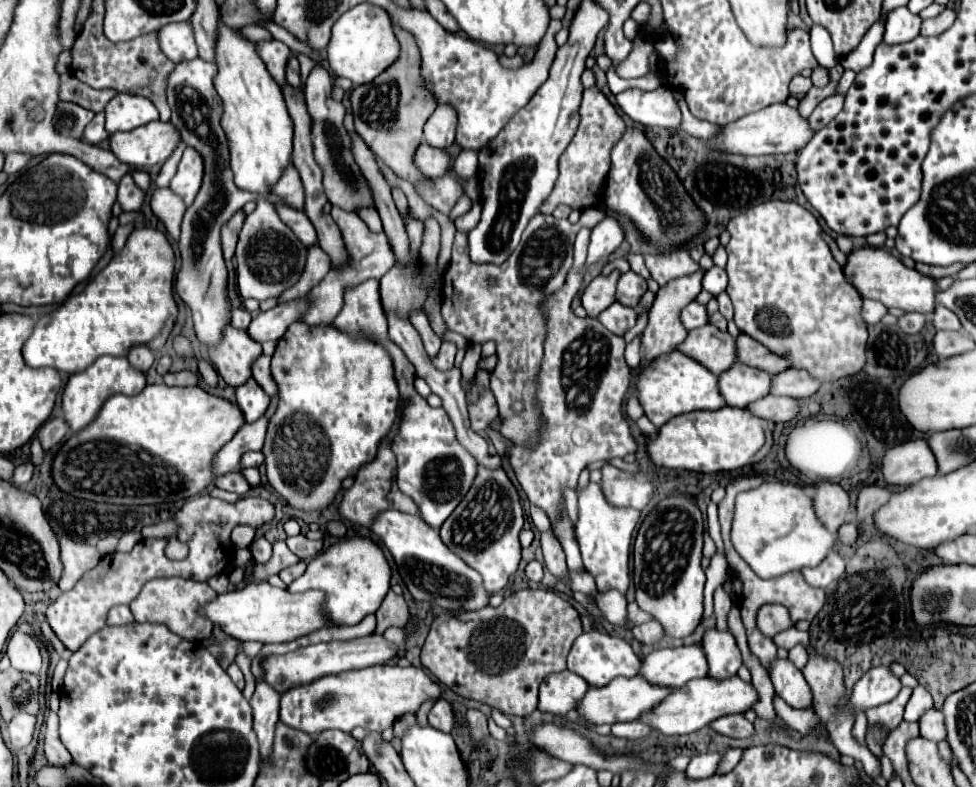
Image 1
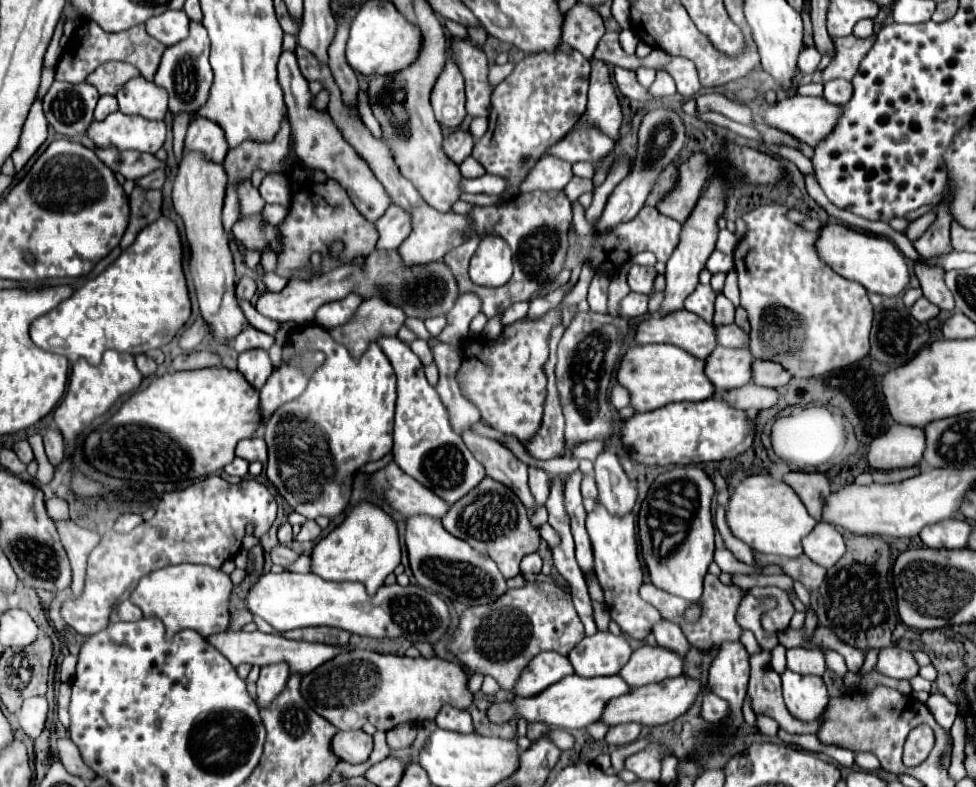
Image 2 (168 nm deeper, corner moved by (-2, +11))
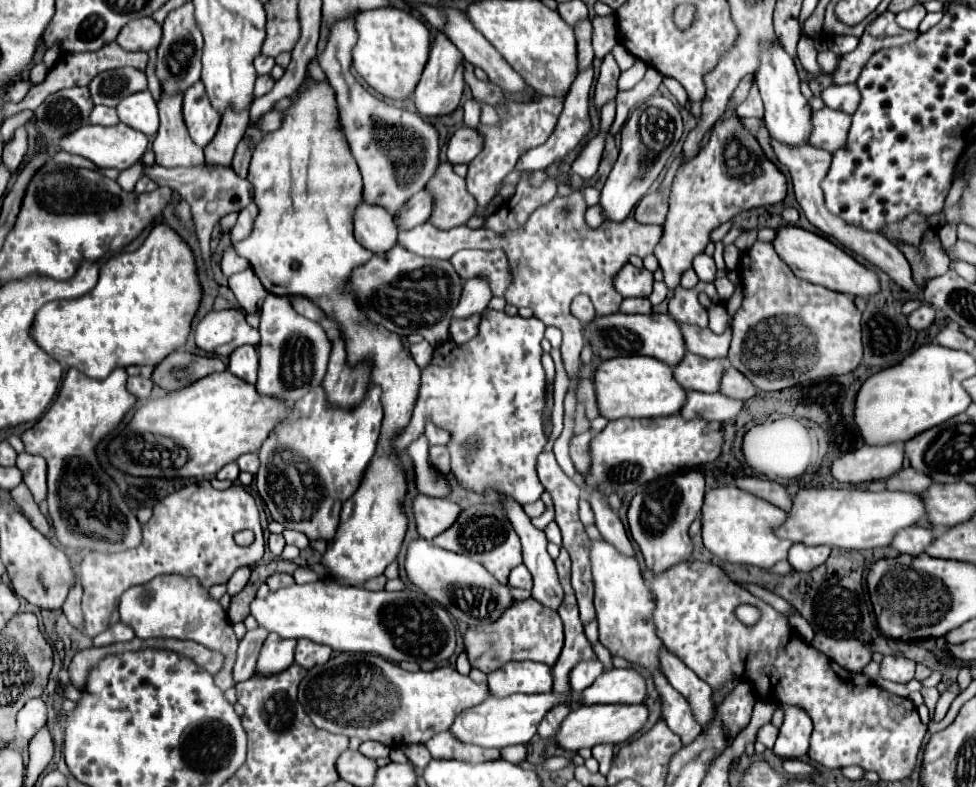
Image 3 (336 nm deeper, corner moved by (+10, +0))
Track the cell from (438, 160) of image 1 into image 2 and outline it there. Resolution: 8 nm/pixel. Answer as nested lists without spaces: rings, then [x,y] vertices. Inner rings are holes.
[[[457,130],[449,138],[445,138],[445,152],[455,164],[461,164],[467,156],[471,156],[473,146],[475,146],[475,140],[473,140],[471,132]]]

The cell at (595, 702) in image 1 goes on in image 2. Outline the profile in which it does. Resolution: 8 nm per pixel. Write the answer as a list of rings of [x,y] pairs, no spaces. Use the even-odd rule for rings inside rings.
[[[577,674],[565,676],[557,684],[545,688],[545,692],[539,692],[537,696],[521,698],[515,696],[511,702],[499,702],[491,704],[487,708],[487,718],[495,724],[505,724],[511,718],[523,718],[525,722],[545,722],[551,726],[559,726],[565,730],[577,730],[577,728],[587,728],[589,724],[597,722],[601,718],[601,712],[605,704],[621,694],[627,694],[631,686],[619,676],[599,676],[599,678],[581,678]]]

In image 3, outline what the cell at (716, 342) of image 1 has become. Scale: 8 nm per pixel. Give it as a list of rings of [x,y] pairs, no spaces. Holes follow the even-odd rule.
[[[611,313],[599,319],[593,319],[593,325],[585,327],[587,337],[601,359],[613,359],[621,355],[647,355],[665,361],[667,365],[675,367],[685,357],[685,341],[681,327],[669,315],[663,313],[649,313],[649,315],[621,315]]]

